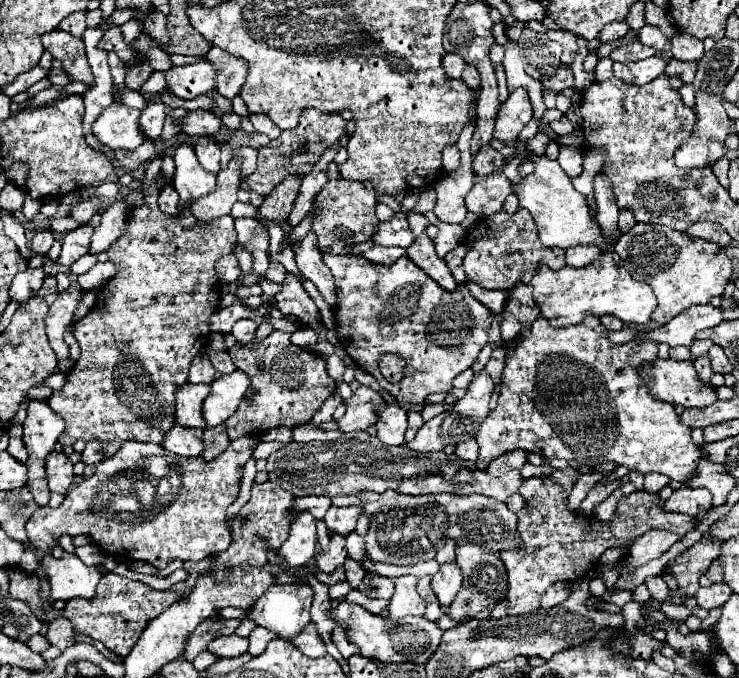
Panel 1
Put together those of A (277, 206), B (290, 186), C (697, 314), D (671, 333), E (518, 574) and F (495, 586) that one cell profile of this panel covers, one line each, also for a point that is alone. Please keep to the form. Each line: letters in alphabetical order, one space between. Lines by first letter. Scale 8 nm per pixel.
A B
C D
E
F

